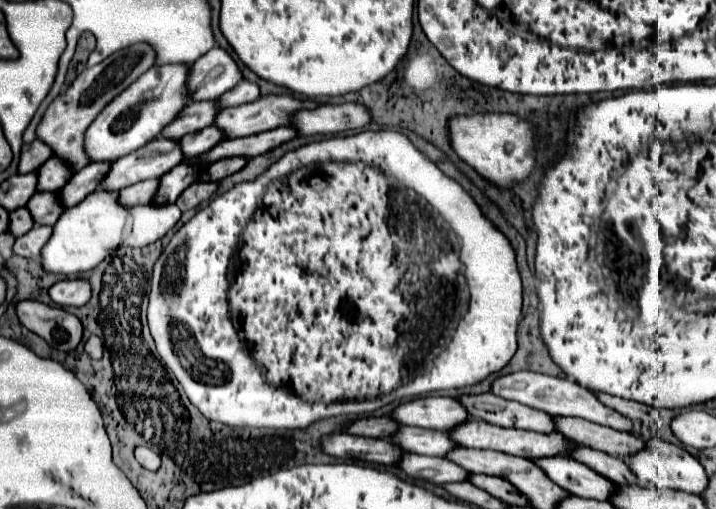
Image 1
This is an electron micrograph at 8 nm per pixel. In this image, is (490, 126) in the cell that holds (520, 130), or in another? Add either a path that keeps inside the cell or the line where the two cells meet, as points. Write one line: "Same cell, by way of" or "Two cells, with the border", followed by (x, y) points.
Same cell, by way of (506, 137)

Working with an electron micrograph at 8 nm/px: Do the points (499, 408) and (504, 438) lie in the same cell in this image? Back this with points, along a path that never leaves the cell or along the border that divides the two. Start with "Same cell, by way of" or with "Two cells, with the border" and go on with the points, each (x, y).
Two cells, with the border (470, 419), (484, 421), (485, 423), (490, 423), (491, 425), (498, 425), (499, 427), (524, 429), (546, 434), (555, 432), (556, 430)

